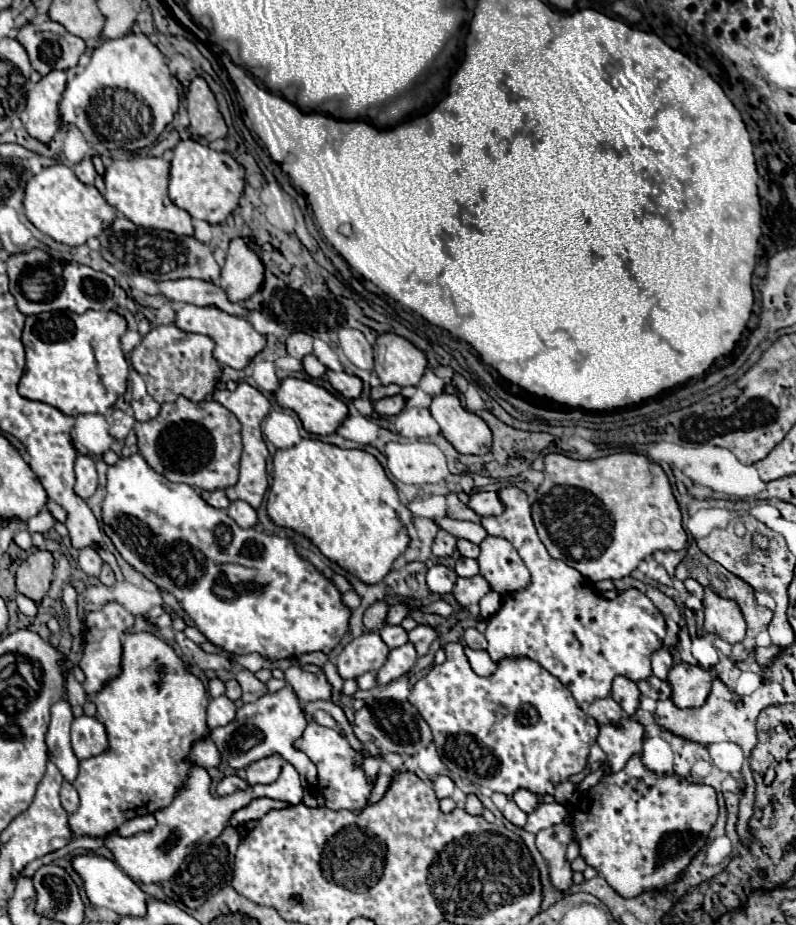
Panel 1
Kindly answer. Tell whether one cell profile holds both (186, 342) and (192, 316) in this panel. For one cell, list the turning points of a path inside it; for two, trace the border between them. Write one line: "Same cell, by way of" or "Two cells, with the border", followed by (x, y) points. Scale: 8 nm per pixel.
Two cells, with the border (173, 324), (179, 327), (181, 331), (207, 335), (208, 338), (211, 338), (212, 342), (215, 342), (213, 357), (222, 366)

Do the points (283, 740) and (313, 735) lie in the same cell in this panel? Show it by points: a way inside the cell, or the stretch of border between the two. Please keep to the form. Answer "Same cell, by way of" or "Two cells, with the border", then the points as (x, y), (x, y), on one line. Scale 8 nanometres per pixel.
Two cells, with the border (308, 719), (303, 734), (293, 745), (295, 749), (302, 751), (315, 764), (316, 783), (315, 787), (311, 789)

